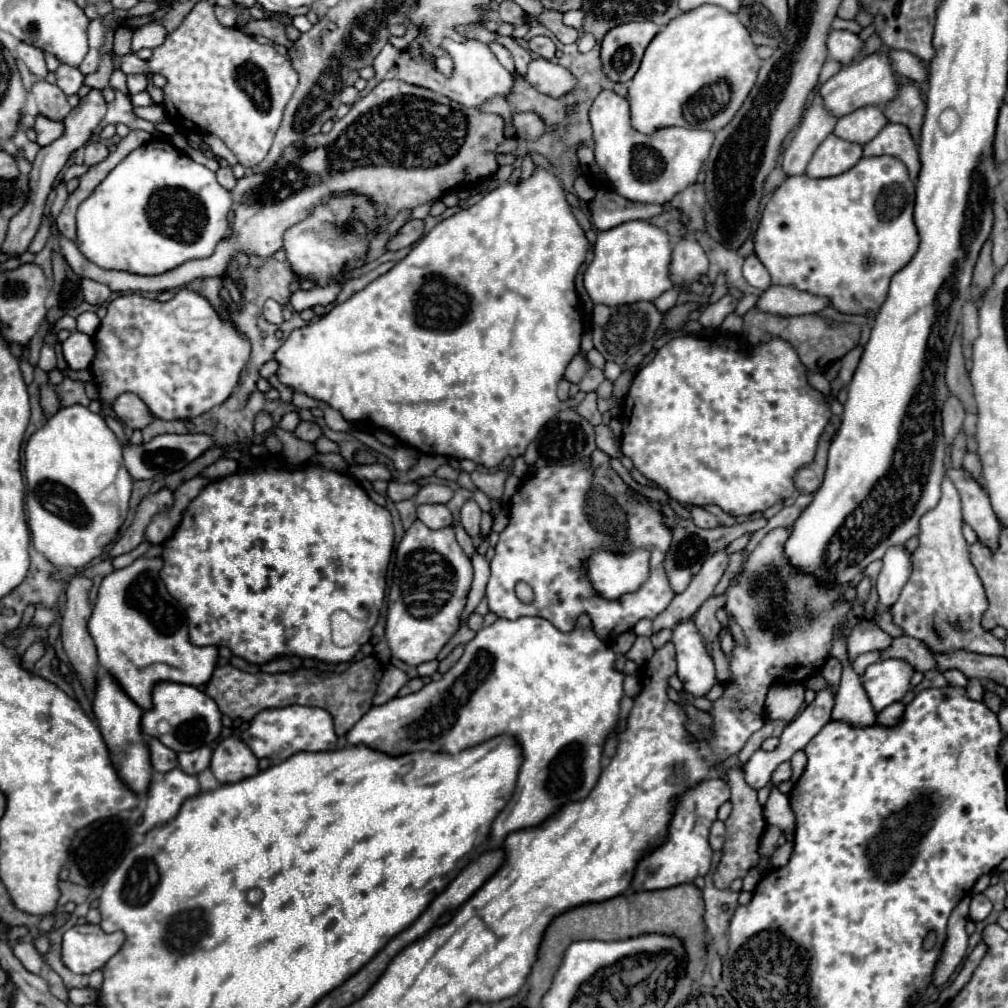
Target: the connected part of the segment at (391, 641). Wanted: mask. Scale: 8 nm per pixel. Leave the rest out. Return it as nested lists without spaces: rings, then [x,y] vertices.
[[[415,520],[397,546],[393,584],[387,596],[389,610],[387,610],[387,624],[385,624],[385,640],[391,648],[391,654],[409,666],[419,666],[423,662],[435,660],[441,648],[449,642],[449,638],[459,628],[459,618],[467,602],[471,580],[473,580],[471,560],[455,540],[453,528],[447,526],[441,530],[431,530],[421,520]]]

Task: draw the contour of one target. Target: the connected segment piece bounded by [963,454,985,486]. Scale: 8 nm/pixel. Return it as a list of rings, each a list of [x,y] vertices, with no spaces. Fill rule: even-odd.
[[[965,454],[965,460],[963,460],[963,468],[967,470],[967,472],[971,472],[971,476],[983,486],[985,482],[983,482],[983,478],[981,478],[981,464],[979,464],[979,458],[977,458],[977,454]]]

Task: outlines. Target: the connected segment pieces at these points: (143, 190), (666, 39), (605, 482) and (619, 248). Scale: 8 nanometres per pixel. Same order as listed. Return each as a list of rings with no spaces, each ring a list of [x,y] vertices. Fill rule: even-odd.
[[[155,138],[123,158],[95,188],[95,192],[79,204],[75,242],[87,260],[105,270],[125,270],[131,274],[163,274],[187,260],[211,256],[217,242],[223,240],[229,232],[229,210],[229,190],[225,190],[217,182],[215,172],[181,154],[181,150],[175,148],[167,138]]]
[[[711,4],[683,12],[651,40],[635,78],[629,82],[627,102],[631,110],[631,124],[641,134],[653,134],[655,130],[669,126],[707,128],[717,132],[727,126],[727,122],[741,108],[755,84],[759,66],[761,58],[755,54],[755,44],[735,14],[727,14],[727,10]]]
[[[591,458],[567,466],[537,468],[521,482],[521,488],[511,498],[509,524],[501,532],[491,560],[491,578],[487,584],[489,610],[509,620],[541,616],[561,632],[573,630],[579,614],[587,612],[603,642],[613,642],[641,618],[653,620],[661,614],[675,596],[667,586],[667,578],[663,578],[663,554],[667,554],[673,532],[663,522],[665,516],[661,510],[637,500],[635,494],[637,492],[629,488],[611,466],[593,468]],[[585,502],[591,502],[591,510],[599,510],[597,528],[587,520]],[[597,548],[605,548],[613,554],[627,554],[637,548],[647,550],[651,554],[649,578],[635,592],[623,594],[619,600],[601,598],[593,590],[585,566]],[[521,580],[535,592],[531,604],[523,604],[515,596],[515,584]]]
[[[631,220],[597,234],[595,258],[585,272],[585,290],[593,302],[603,302],[607,306],[639,300],[653,302],[673,286],[669,278],[669,264],[669,234],[647,220]]]

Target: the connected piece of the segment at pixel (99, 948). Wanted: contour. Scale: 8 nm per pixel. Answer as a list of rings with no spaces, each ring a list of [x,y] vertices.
[[[83,924],[83,926],[73,926],[71,930],[65,932],[63,936],[63,962],[67,964],[69,970],[75,974],[91,974],[93,970],[101,970],[107,960],[123,946],[125,934],[123,932],[113,932],[107,934],[95,924]]]

